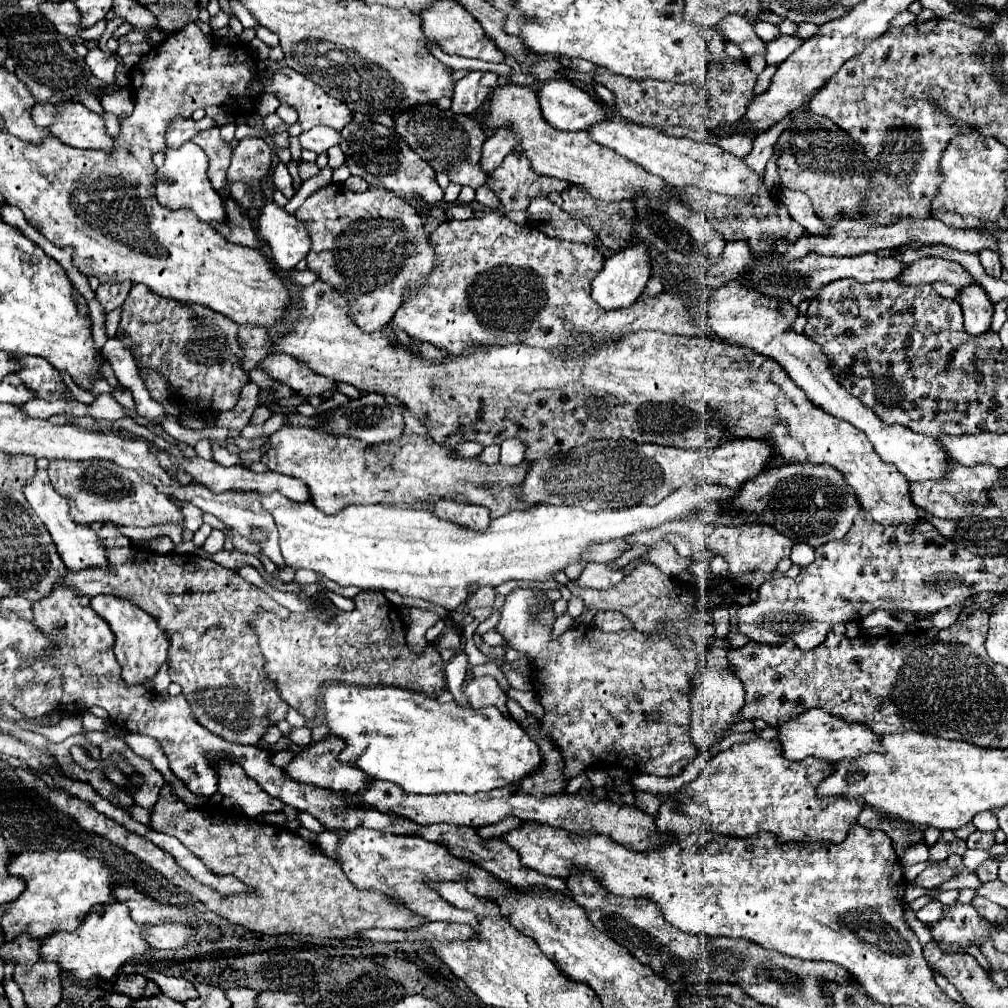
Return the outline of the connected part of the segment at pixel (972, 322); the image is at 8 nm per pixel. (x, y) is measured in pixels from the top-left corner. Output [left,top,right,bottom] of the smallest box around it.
[957,284,993,336]

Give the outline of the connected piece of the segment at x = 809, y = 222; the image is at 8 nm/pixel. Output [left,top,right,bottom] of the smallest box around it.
[779,188,829,234]

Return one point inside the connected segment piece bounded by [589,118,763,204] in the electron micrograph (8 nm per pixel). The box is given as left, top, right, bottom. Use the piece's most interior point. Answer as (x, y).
(682, 162)

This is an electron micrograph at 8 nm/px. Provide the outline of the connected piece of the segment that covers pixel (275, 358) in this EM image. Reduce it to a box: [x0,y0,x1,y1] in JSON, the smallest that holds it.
[263,354,337,396]

